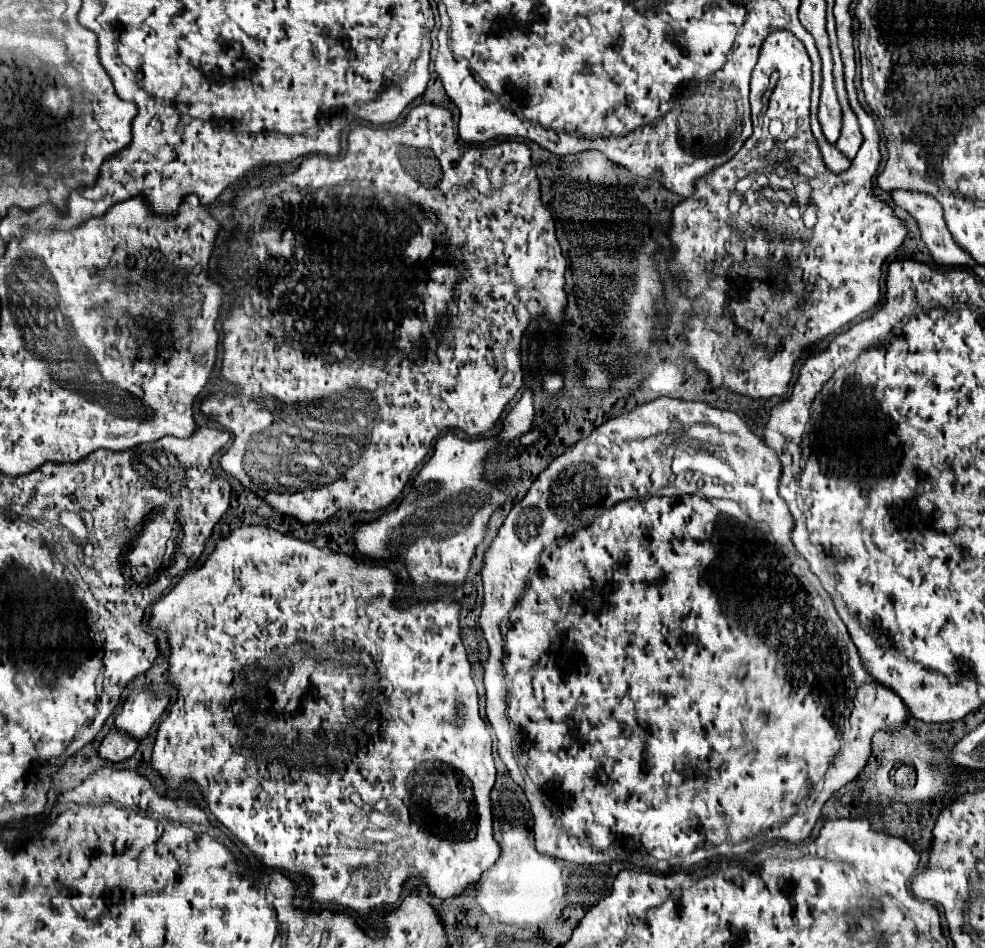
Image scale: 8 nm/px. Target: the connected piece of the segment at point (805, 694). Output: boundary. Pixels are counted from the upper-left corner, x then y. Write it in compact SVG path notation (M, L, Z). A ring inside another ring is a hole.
M657 398L649 404L637 406L629 414L611 418L609 422L595 428L587 438L575 442L561 456L557 456L533 480L525 498L513 506L513 510L501 524L499 534L485 552L481 568L485 596L479 624L490 651L484 665L485 714L497 734L499 756L509 768L511 778L521 788L525 788L525 776L521 772L523 768L527 772L527 778L537 788L535 792L529 782L525 792L531 796L529 802L534 817L533 832L539 852L573 864L593 866L619 860L633 862L639 868L651 870L659 862L667 862L667 866L677 866L695 850L705 852L705 858L739 856L757 842L803 842L811 836L811 830L815 828L815 822L821 816L821 808L829 800L829 796L847 782L851 782L867 764L873 732L879 728L893 730L897 726L903 726L903 722L909 718L907 708L903 708L901 704L903 700L899 700L895 692L883 688L883 684L879 684L873 676L869 676L869 672L865 672L861 656L851 642L847 626L839 618L831 596L823 590L819 578L809 570L805 558L801 554L797 556L797 550L791 542L793 516L789 514L783 498L777 494L779 476L781 464L779 458L775 458L775 452L771 452L771 448L767 448L767 444L759 436L755 436L737 414L711 408L705 402ZM685 442L699 450L715 454L735 470L733 496L749 520L747 524L741 524L741 532L717 532L737 526L731 514L727 516L723 510L713 506L711 498L695 494L693 490L679 490L671 480L667 480L673 452ZM751 528L763 528L763 536L753 536Z

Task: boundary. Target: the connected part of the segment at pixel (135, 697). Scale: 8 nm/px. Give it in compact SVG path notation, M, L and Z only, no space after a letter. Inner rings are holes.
M131 690L131 696L121 706L121 712L115 716L113 726L115 730L141 742L143 738L147 738L151 726L163 714L167 704L169 704L167 696L157 696L143 690Z

